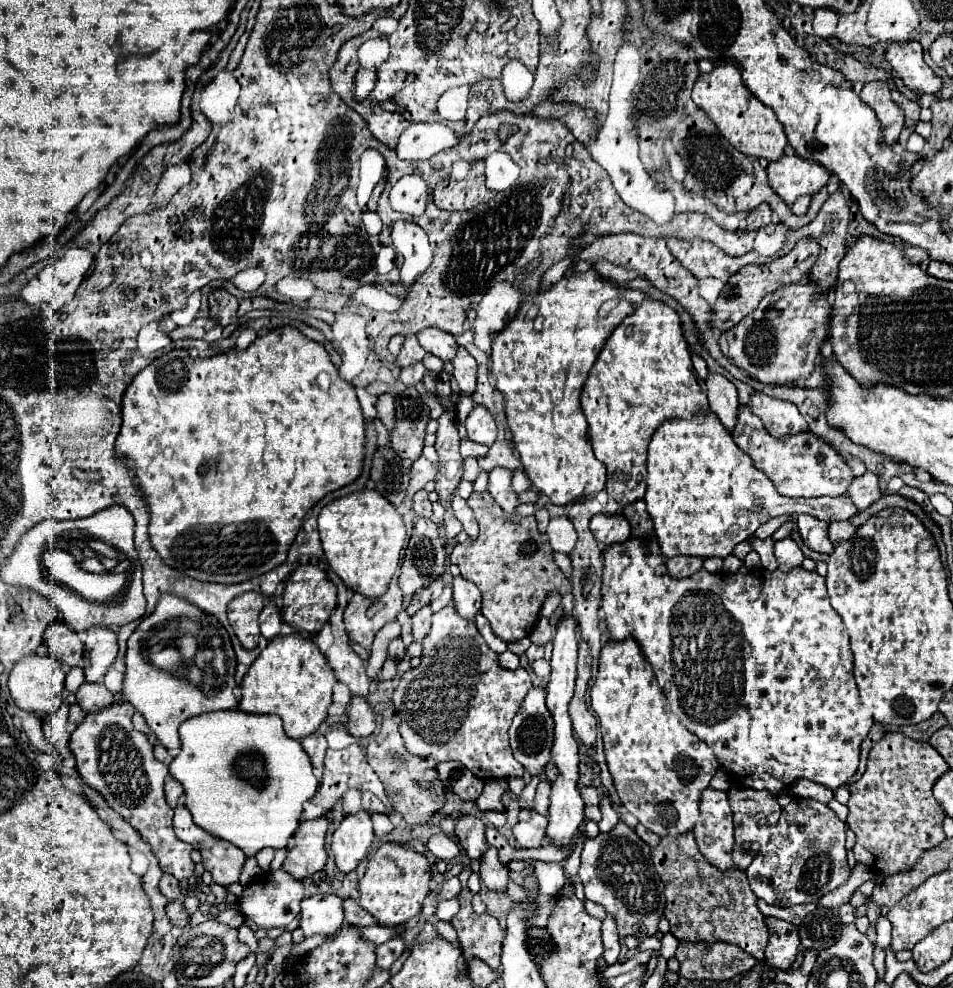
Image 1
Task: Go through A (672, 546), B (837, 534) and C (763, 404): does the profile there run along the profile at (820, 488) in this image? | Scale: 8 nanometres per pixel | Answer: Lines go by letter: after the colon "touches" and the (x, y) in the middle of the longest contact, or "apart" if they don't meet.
A: touches (771, 480)
B: apart
C: touches (768, 431)

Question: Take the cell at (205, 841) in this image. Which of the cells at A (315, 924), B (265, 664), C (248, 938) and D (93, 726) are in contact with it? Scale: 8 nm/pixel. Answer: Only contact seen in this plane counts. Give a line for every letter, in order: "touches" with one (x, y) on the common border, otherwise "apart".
A: apart
B: apart
C: apart
D: touches (178, 835)

